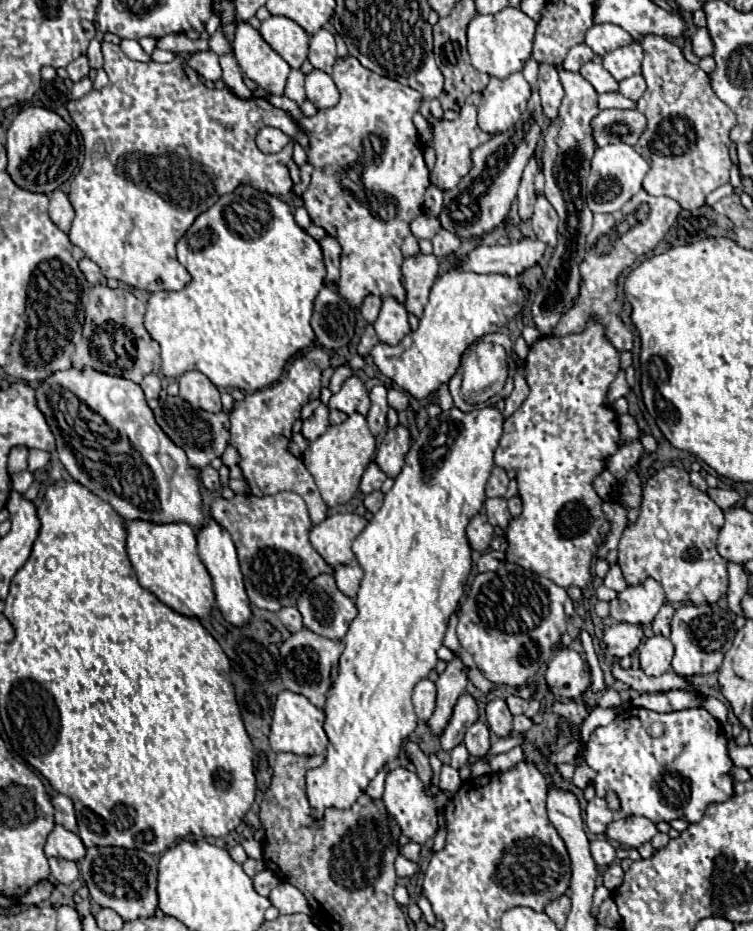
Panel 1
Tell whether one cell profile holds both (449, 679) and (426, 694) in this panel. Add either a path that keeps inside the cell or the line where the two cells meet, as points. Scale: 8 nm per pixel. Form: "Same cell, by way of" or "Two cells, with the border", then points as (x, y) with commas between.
Two cells, with the border (427, 723), (433, 716), (436, 705), (437, 690), (435, 682)

